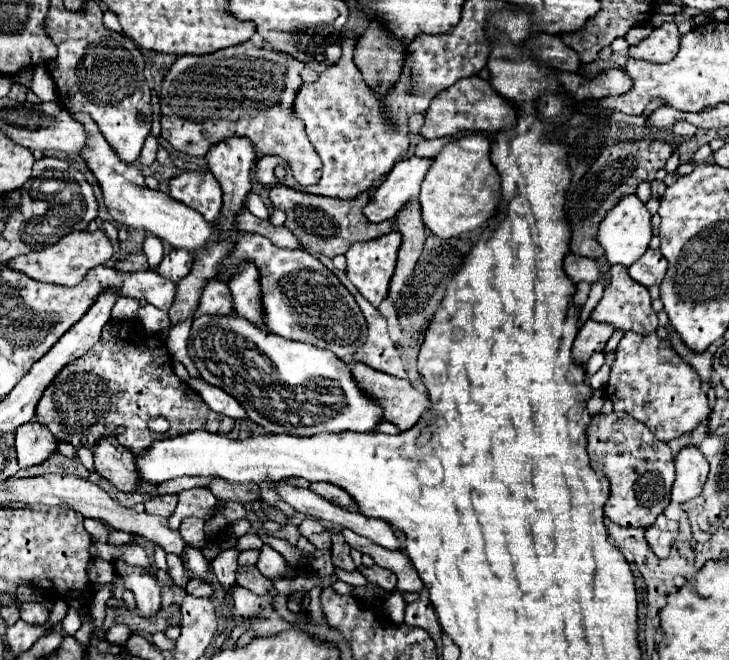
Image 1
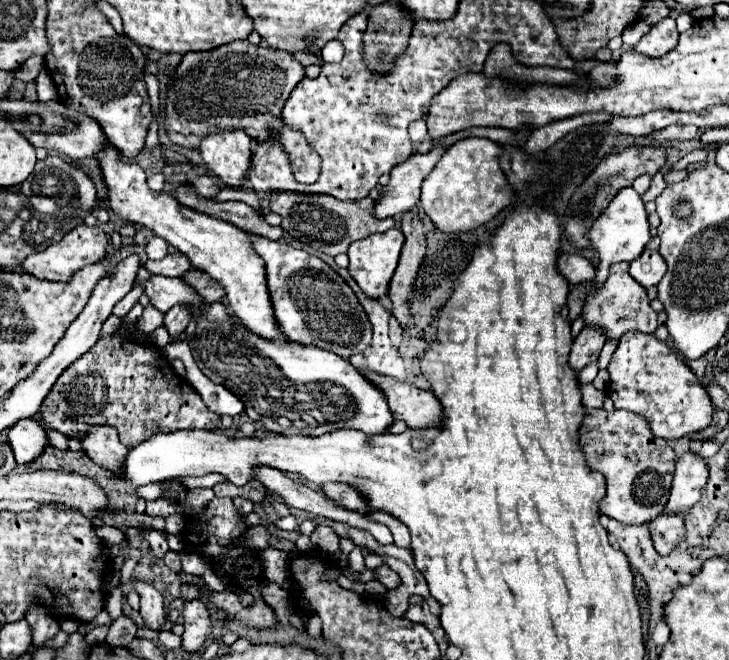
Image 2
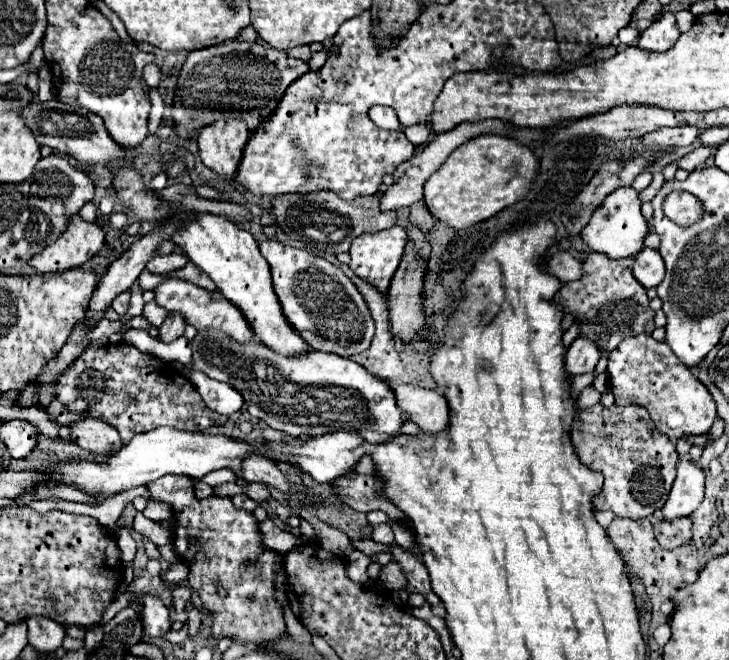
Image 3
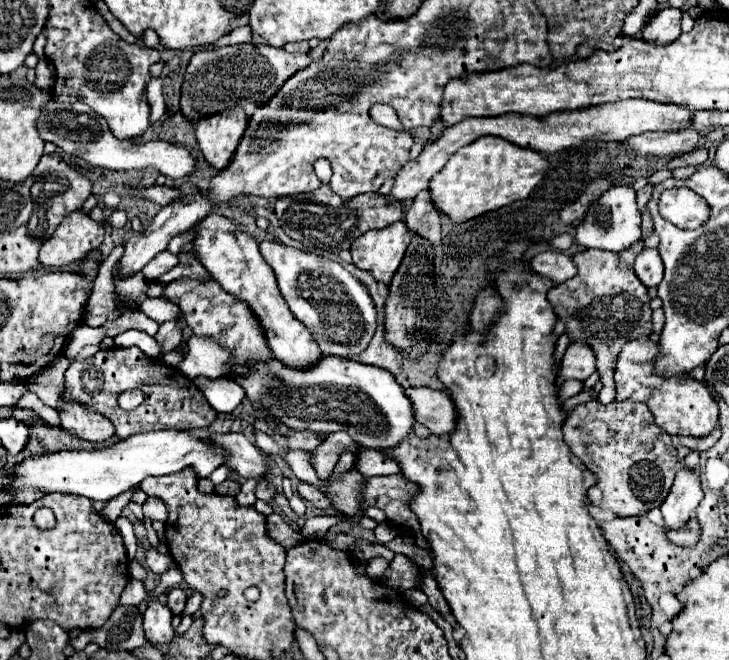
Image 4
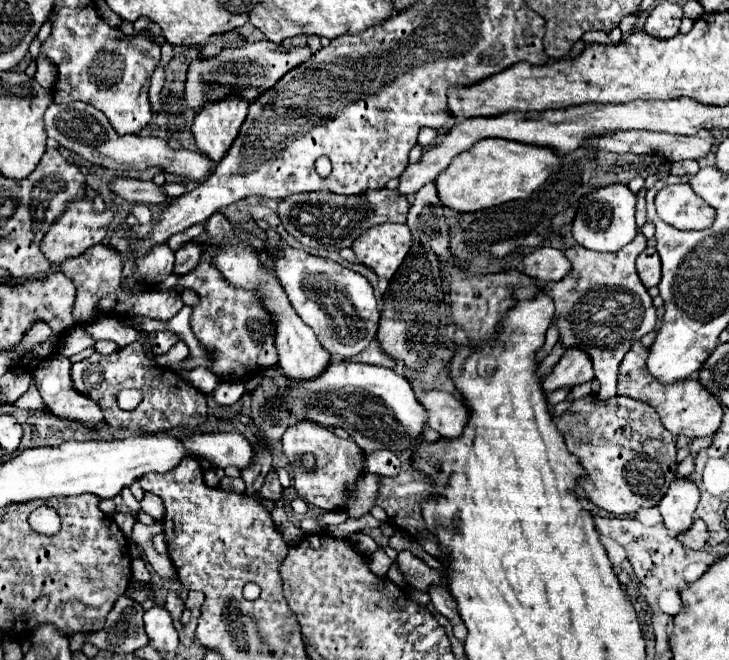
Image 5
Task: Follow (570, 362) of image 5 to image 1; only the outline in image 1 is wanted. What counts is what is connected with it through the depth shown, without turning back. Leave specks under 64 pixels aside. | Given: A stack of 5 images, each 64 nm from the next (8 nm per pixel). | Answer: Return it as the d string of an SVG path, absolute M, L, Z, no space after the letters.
M588 318L574 340L574 348L572 348L574 358L578 362L586 362L594 352L598 352L598 350L604 352L606 342L612 336L612 332L614 332L612 324L602 324L602 322Z

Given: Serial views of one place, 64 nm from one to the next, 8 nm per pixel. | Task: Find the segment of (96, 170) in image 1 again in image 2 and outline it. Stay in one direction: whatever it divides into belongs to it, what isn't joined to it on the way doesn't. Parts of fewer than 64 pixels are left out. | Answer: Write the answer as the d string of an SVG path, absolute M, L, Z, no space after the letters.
M104 146L96 160L102 170L102 178L108 190L108 204L116 216L128 220L134 226L146 226L156 236L164 238L176 250L186 254L194 268L208 272L226 290L226 306L246 328L264 336L266 340L284 340L272 320L272 304L268 300L268 288L264 284L264 260L260 260L252 248L252 240L246 232L230 222L212 218L180 204L174 196L154 192L146 184L146 174L138 164L122 162L114 146Z

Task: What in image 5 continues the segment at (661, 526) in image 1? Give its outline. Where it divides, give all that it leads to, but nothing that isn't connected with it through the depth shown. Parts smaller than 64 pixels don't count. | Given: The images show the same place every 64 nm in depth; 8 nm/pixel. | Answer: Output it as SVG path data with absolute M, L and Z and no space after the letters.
M696 518L694 524L690 526L690 530L686 530L684 534L680 534L678 540L680 540L684 546L688 546L688 548L694 548L694 550L702 548L702 546L706 544L706 540L708 540L706 524L704 524L700 518Z

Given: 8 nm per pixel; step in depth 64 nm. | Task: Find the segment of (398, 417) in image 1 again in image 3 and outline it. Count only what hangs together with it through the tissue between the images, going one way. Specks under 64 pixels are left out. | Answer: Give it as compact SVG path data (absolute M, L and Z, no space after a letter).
M388 384L396 396L400 410L408 420L418 424L420 430L438 434L448 426L448 406L438 392L412 384Z

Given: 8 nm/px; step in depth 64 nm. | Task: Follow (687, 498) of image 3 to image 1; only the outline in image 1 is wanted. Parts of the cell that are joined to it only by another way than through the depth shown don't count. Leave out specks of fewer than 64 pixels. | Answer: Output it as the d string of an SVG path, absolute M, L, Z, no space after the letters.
M684 446L674 458L676 466L676 482L672 486L672 502L686 502L700 494L706 476L708 476L708 460L700 452L698 446Z

